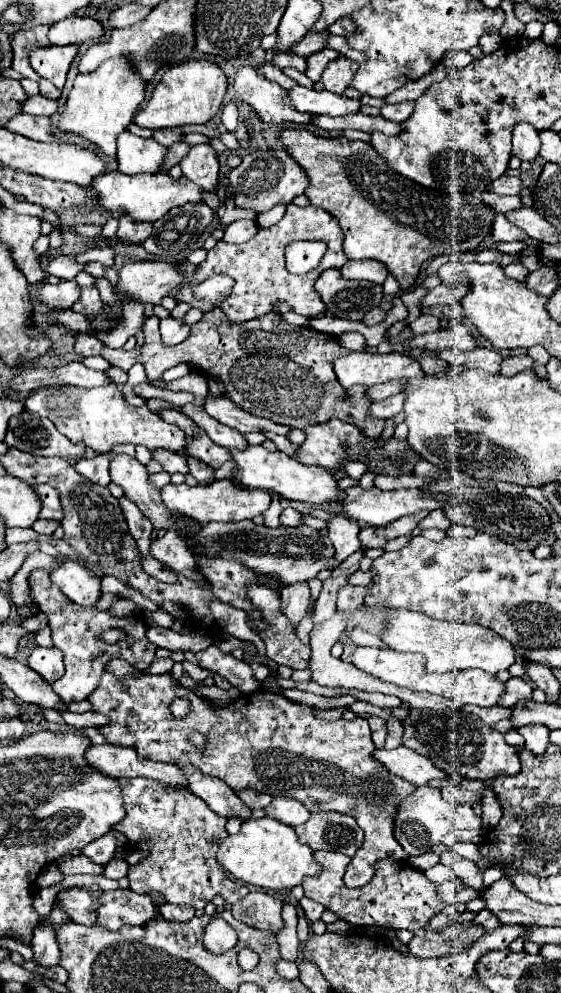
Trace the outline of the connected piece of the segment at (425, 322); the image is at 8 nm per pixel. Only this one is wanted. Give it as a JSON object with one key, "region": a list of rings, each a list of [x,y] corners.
{"region":[[[421,314],[417,320],[413,320],[411,324],[411,330],[413,334],[423,334],[423,332],[435,332],[439,330],[439,320],[431,314]]]}

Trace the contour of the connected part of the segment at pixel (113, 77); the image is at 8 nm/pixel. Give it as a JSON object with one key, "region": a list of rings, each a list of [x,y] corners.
{"region":[[[111,58],[103,62],[99,70],[91,74],[79,74],[75,78],[65,110],[57,120],[57,130],[63,134],[87,138],[107,158],[115,162],[115,138],[131,124],[133,112],[139,108],[143,98],[145,98],[145,82],[141,80],[141,76],[135,76],[135,70],[131,68],[129,60]]]}

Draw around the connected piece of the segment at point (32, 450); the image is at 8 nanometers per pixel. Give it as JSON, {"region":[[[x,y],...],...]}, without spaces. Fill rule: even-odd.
{"region":[[[27,412],[9,420],[5,444],[35,456],[79,456],[85,450],[85,444],[75,444],[57,432],[51,420]]]}

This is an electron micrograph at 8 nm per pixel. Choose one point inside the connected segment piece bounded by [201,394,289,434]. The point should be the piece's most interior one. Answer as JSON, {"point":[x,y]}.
{"point":[222,408]}

